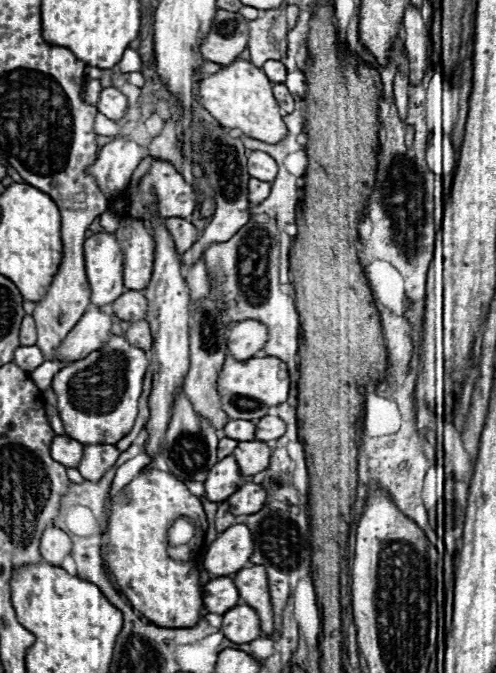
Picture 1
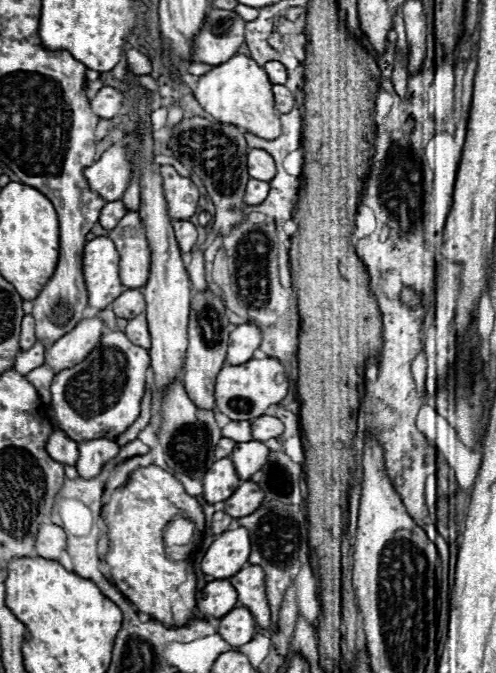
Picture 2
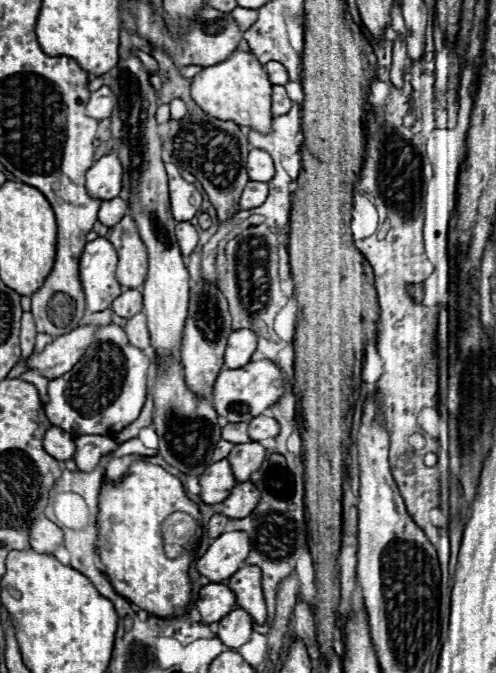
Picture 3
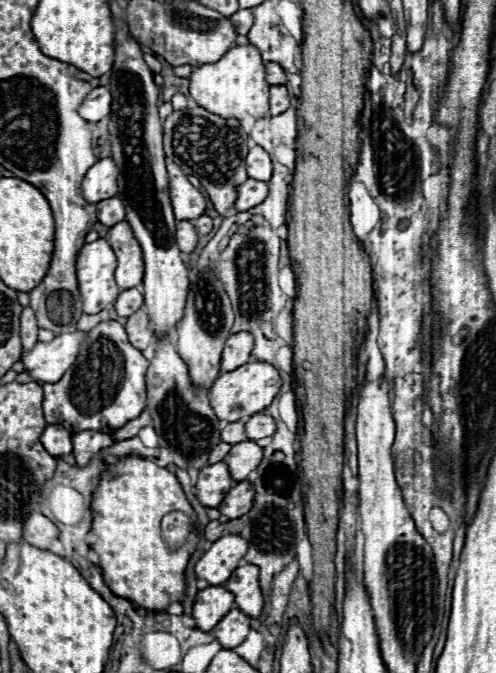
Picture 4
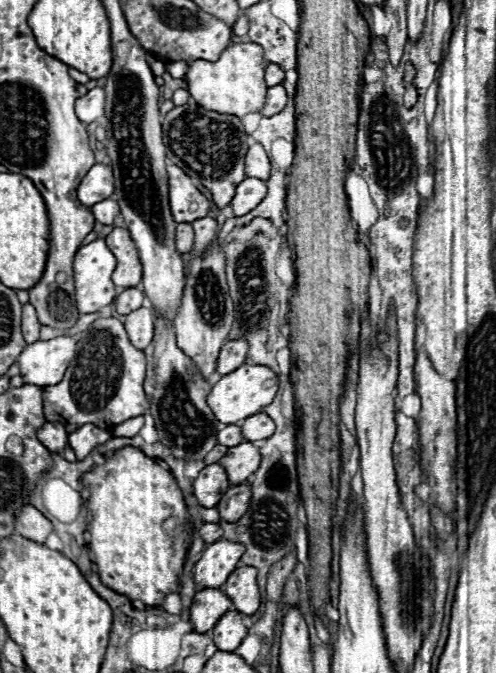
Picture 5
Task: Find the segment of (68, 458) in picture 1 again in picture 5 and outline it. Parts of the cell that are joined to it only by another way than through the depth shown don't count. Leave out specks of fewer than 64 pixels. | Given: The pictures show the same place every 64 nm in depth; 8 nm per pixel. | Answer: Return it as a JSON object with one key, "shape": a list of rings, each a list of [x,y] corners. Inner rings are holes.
{"shape":[[[46,422],[38,430],[38,440],[50,450],[50,452],[62,452],[62,448],[68,444],[68,432],[60,422]]]}

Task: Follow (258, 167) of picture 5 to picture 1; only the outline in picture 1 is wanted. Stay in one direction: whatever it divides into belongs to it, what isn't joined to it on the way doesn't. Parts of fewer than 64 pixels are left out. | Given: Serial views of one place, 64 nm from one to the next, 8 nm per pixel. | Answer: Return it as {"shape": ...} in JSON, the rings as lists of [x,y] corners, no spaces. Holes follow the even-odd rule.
{"shape":[[[252,150],[248,156],[248,172],[252,178],[264,180],[264,182],[272,182],[276,178],[276,162],[272,156],[268,156],[266,152],[260,150]]]}

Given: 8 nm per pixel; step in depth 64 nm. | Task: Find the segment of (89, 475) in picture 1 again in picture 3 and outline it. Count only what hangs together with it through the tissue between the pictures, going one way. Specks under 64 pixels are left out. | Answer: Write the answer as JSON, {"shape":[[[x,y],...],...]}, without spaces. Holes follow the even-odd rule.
{"shape":[[[98,434],[78,436],[74,442],[76,442],[74,460],[78,464],[78,470],[82,470],[82,472],[94,470],[98,460],[104,454],[110,454],[112,450],[116,450],[116,446],[118,446],[110,436],[98,436]]]}

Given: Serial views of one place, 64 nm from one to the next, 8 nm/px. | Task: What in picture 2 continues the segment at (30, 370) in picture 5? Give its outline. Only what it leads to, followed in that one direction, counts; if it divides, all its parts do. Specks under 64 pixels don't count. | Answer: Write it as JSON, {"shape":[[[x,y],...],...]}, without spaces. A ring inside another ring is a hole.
{"shape":[[[98,318],[82,320],[72,332],[58,338],[48,350],[44,358],[44,366],[54,370],[56,374],[76,366],[92,348],[100,342],[100,332],[104,332],[104,322]]]}

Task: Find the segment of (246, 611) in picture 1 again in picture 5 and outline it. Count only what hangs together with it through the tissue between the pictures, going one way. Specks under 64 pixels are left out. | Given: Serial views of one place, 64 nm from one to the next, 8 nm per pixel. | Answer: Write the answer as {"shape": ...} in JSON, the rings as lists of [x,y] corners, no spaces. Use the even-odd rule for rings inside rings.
{"shape":[[[230,610],[214,626],[212,640],[218,646],[218,650],[232,652],[240,646],[240,642],[246,638],[246,634],[248,634],[248,628],[242,624],[242,616],[236,610]]]}

